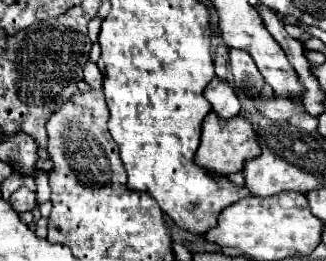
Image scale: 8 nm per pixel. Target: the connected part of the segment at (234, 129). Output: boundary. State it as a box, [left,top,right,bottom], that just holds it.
[195,112,261,174]

